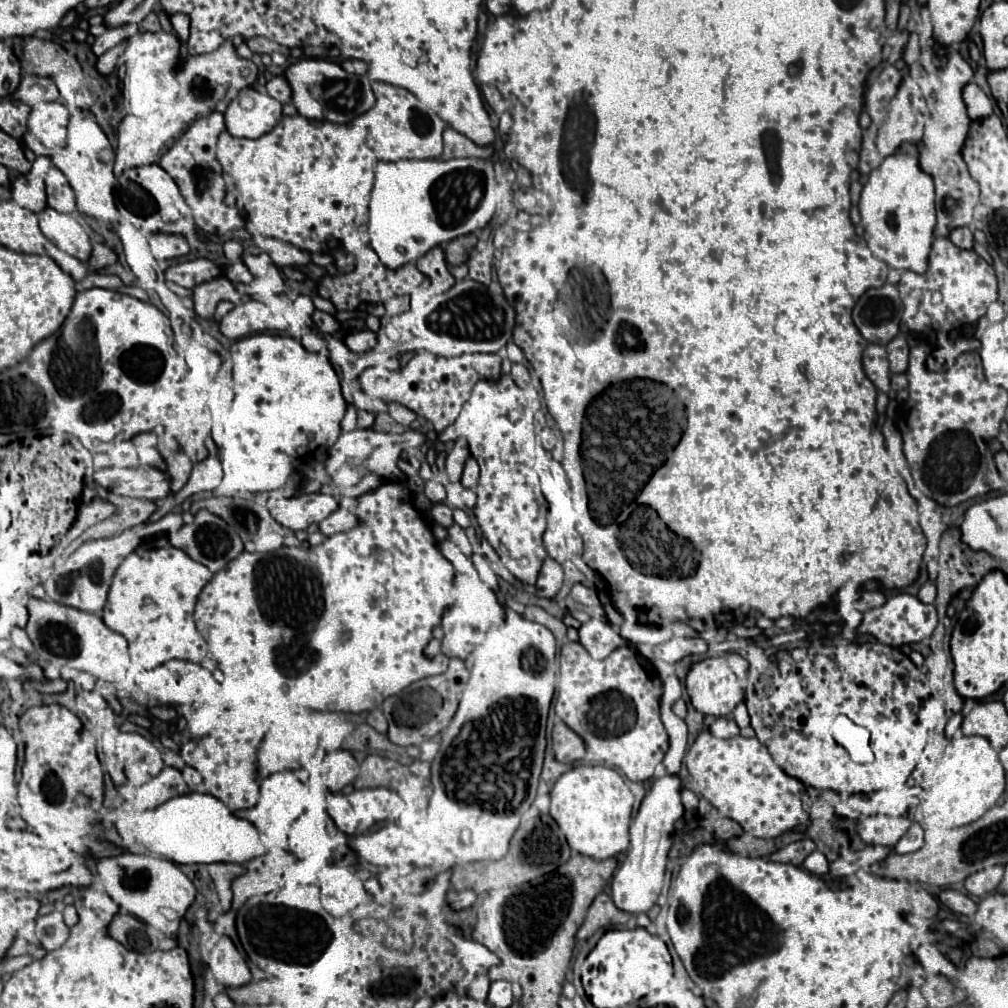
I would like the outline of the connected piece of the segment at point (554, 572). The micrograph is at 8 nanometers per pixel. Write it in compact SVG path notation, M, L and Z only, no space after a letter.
M546 557L540 575L538 575L538 583L536 583L536 591L540 597L548 597L552 599L562 587L562 567L558 561Z

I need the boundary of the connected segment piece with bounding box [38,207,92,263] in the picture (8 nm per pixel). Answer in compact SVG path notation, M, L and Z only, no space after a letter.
M48 207L42 213L38 213L38 219L40 219L40 231L50 241L54 241L58 249L62 249L72 257L78 257L84 263L90 261L92 257L90 239L74 217L66 213L58 213Z

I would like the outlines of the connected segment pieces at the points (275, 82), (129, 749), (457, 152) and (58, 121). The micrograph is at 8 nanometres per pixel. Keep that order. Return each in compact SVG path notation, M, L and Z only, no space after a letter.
M274 77L274 79L270 79L270 81L266 83L266 91L268 91L268 95L274 97L276 101L280 101L280 103L284 103L284 105L290 103L292 91L290 91L286 79L282 79L282 77Z
M120 733L116 739L116 753L132 785L150 781L164 767L158 747L138 733Z
M448 127L444 131L444 153L442 159L454 159L454 157L490 157L492 155L492 147L480 147L476 143L472 143L468 137L464 137L462 133L454 131L452 127Z
M38 103L28 117L28 131L48 149L66 145L66 121L70 111L62 103Z

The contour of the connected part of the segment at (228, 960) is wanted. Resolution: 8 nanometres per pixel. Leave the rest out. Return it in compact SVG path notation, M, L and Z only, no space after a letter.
M226 935L220 937L216 947L210 951L208 967L222 987L240 987L252 979L244 957Z

